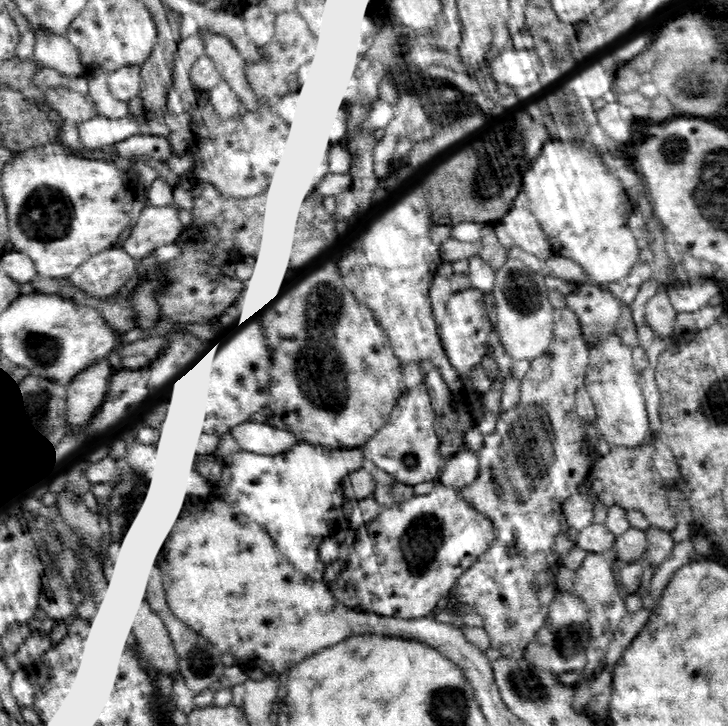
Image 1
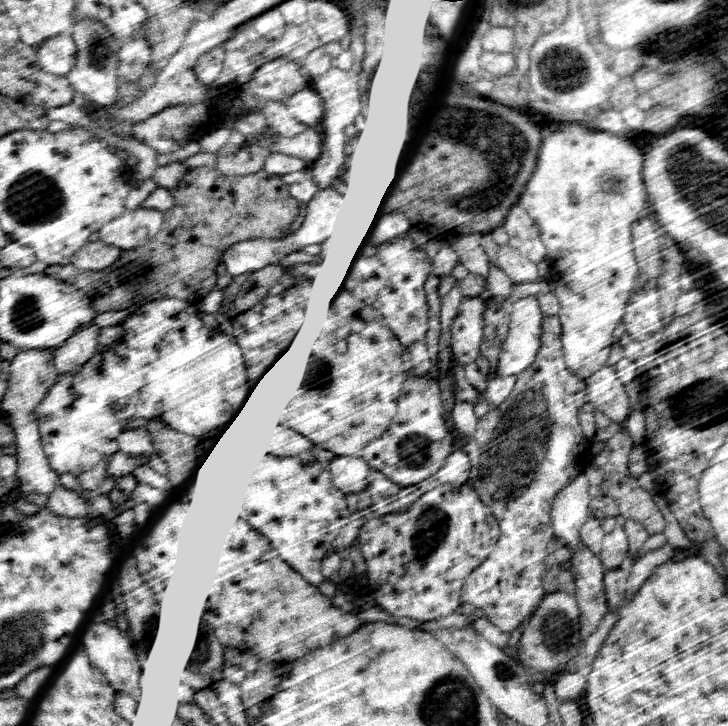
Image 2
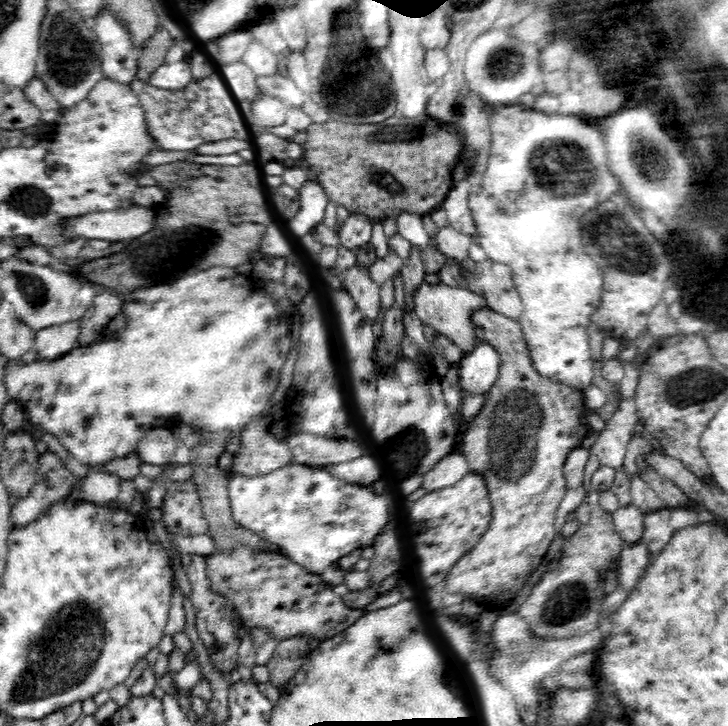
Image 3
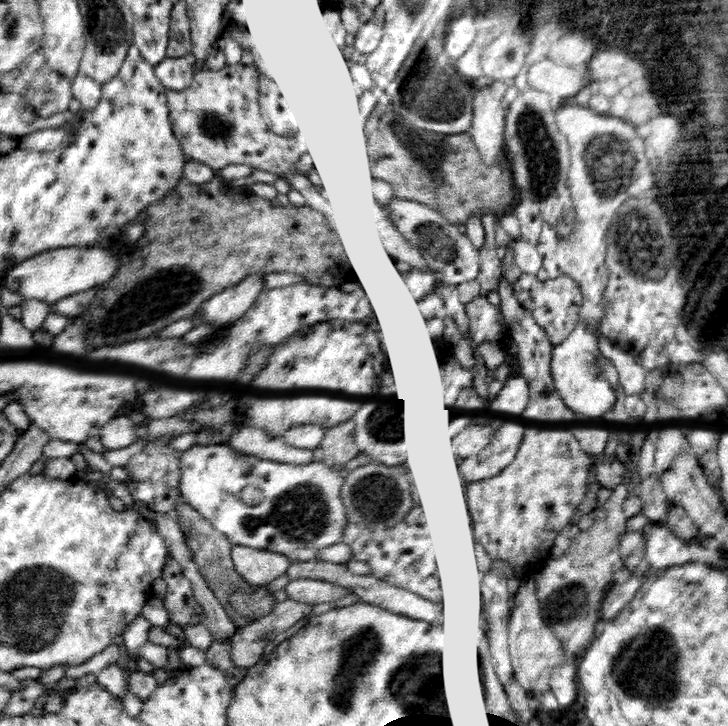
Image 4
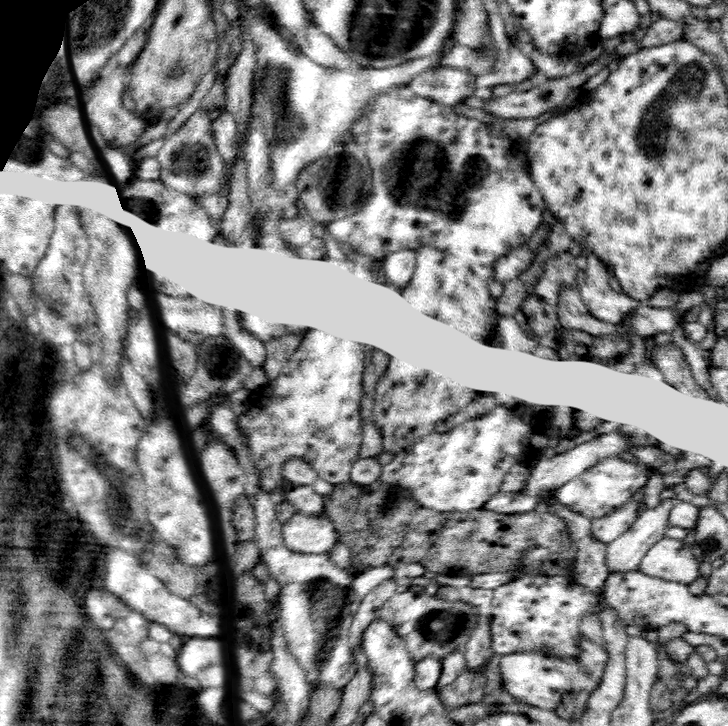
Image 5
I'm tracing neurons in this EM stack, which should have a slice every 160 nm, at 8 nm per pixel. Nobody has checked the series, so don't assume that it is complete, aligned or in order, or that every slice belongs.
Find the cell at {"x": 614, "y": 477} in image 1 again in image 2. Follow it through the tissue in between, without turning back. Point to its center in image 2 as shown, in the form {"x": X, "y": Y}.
{"x": 632, "y": 502}

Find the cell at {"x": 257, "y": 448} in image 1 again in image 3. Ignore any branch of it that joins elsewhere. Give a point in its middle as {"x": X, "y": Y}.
{"x": 308, "y": 451}

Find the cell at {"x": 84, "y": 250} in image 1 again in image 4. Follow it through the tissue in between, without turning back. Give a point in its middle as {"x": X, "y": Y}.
{"x": 129, "y": 150}

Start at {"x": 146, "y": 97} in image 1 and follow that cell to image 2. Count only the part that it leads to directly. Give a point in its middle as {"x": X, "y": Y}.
{"x": 169, "y": 17}

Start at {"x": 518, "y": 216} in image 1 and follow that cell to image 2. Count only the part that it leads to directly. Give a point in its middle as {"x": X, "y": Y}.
{"x": 524, "y": 234}

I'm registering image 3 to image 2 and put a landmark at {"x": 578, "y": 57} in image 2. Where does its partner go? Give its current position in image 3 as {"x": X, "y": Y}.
{"x": 521, "y": 49}

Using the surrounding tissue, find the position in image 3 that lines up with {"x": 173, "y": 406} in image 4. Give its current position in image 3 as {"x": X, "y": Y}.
{"x": 216, "y": 419}

